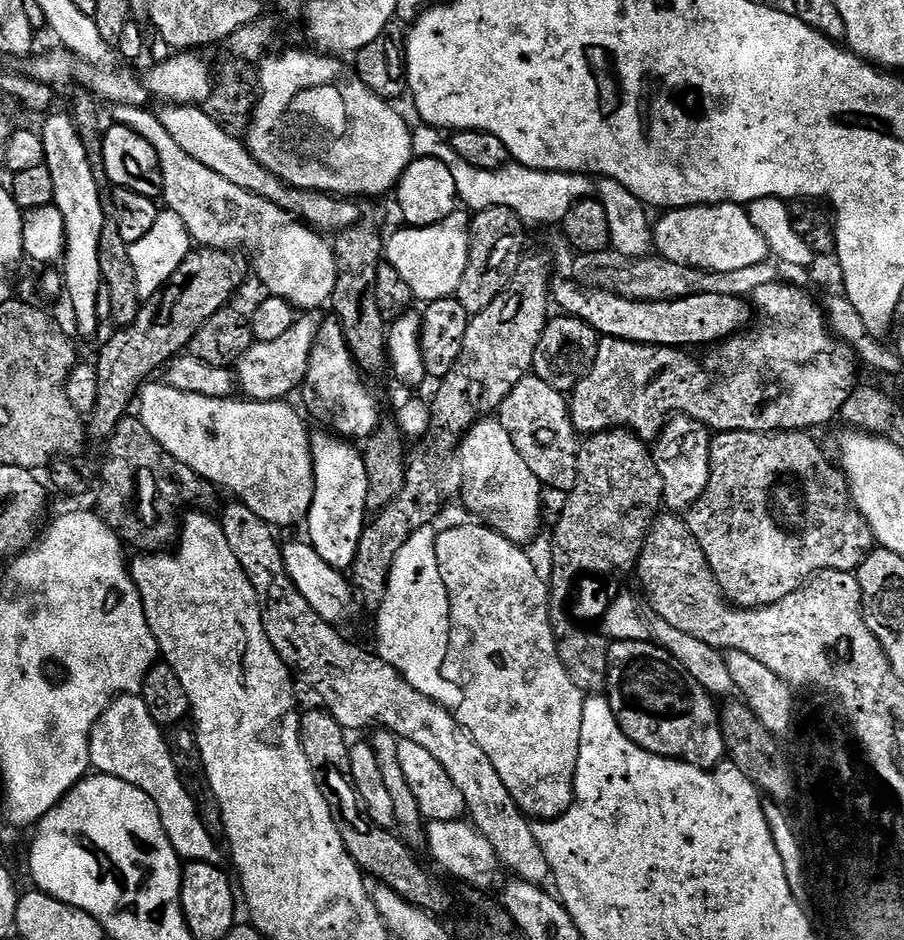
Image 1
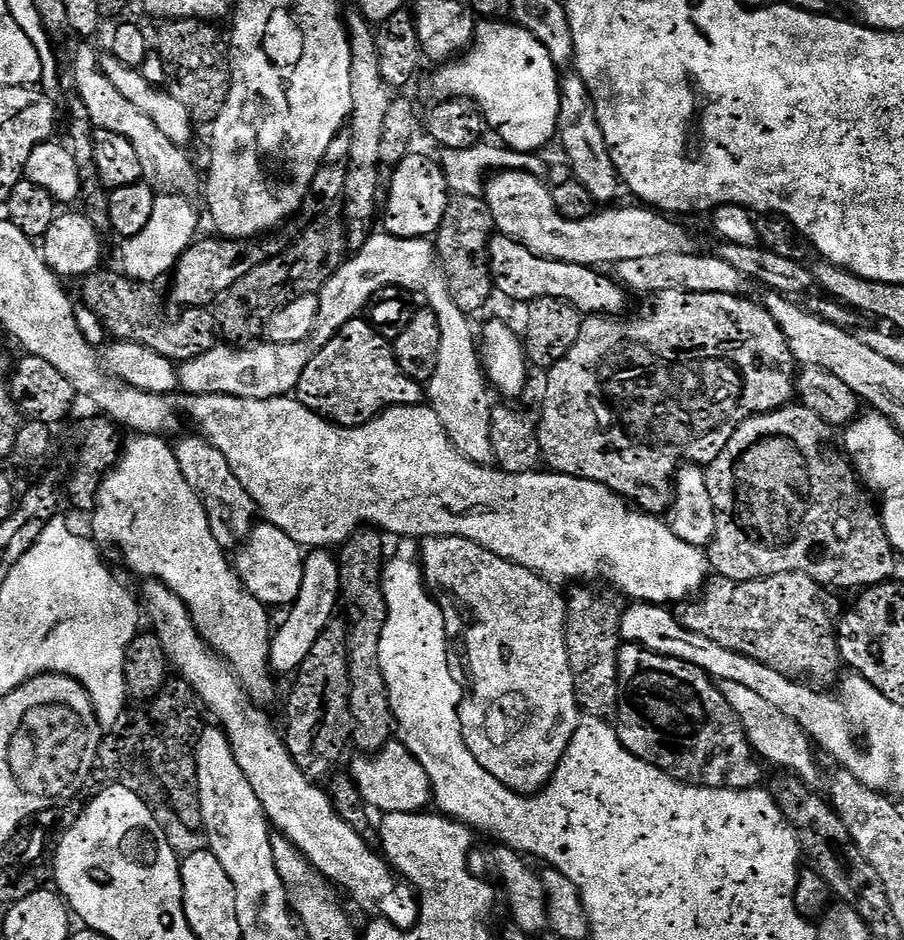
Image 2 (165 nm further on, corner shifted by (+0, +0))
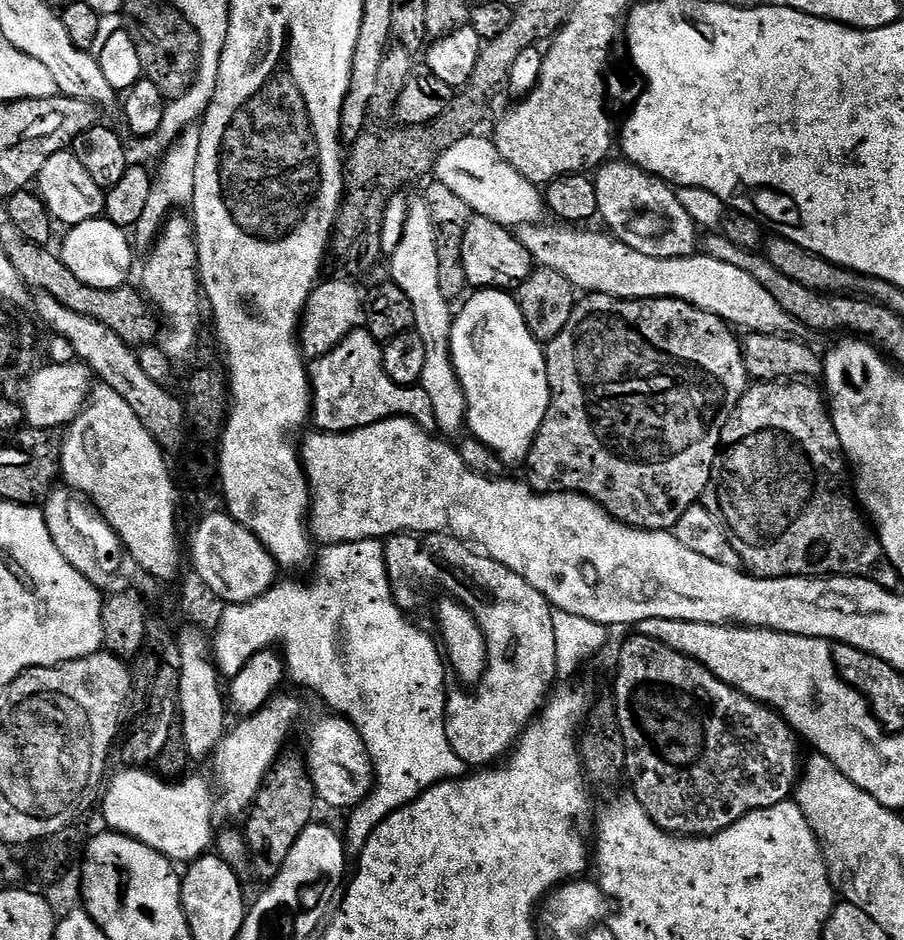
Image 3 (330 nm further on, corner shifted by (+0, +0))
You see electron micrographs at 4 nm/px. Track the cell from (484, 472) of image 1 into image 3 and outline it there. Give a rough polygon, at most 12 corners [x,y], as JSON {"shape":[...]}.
{"shape":[[413,203],[390,255],[391,283],[426,342],[419,387],[436,428],[463,429],[468,399],[452,365],[453,305],[438,286],[436,223]]}

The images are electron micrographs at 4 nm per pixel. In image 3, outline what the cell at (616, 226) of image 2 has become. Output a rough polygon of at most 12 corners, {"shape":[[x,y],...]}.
{"shape":[[484,134],[434,176],[475,215],[519,230],[545,219],[541,189]]}

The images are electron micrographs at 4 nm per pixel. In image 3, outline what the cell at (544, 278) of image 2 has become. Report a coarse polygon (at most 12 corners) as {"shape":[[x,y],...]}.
{"shape":[[473,215],[469,289],[516,290],[534,261],[515,231]]}

